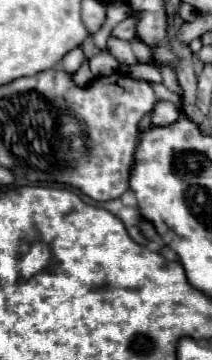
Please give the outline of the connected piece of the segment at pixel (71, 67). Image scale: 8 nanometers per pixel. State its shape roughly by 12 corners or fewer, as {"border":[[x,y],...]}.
{"border":[[73,49],[63,57],[61,69],[75,73],[85,57],[81,49]]}

